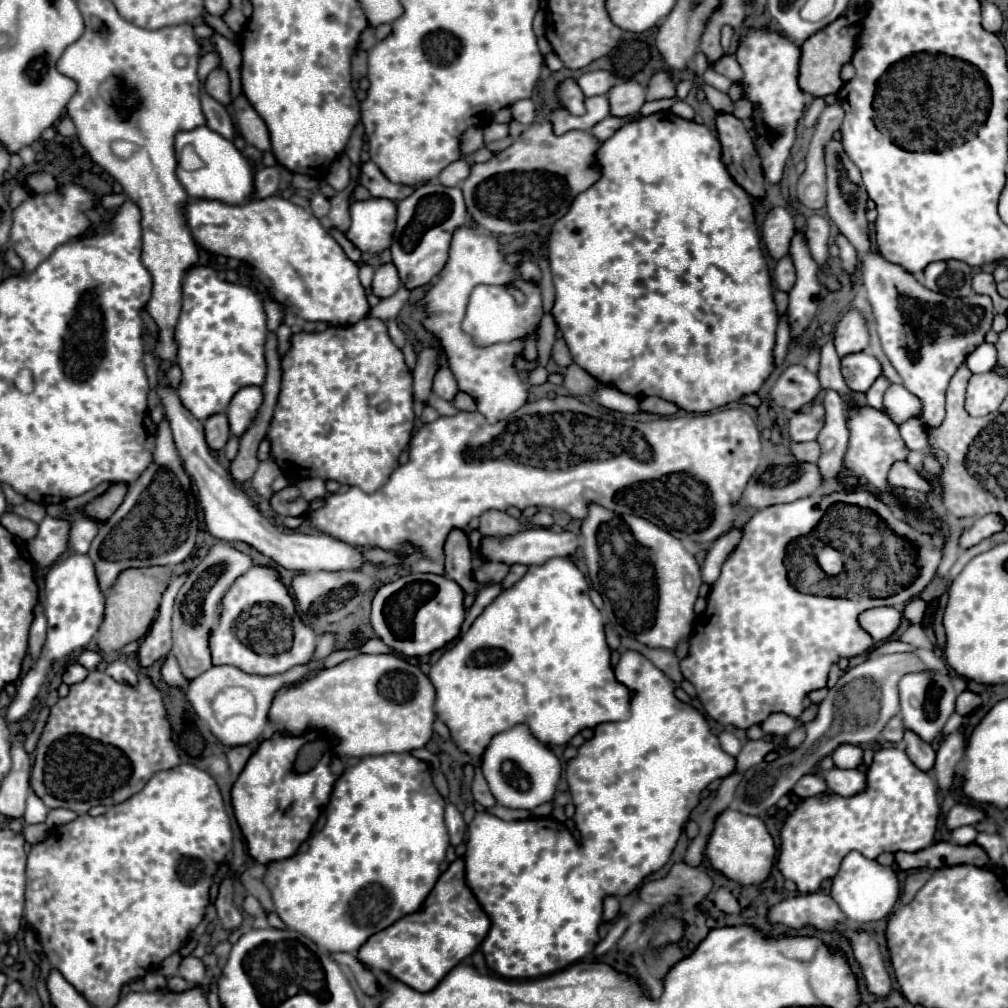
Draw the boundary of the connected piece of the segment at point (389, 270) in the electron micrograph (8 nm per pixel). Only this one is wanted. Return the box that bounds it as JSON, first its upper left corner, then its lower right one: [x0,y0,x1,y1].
[371,264,401,298]

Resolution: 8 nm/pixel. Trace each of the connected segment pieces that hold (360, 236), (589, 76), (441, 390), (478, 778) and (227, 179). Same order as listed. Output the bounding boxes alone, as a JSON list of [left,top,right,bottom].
[[345,198,397,254],[577,70,615,96],[433,366,459,400],[471,768,497,808],[175,126,253,204]]

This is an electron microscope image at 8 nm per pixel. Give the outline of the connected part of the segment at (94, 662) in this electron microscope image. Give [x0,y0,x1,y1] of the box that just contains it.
[77,650,103,670]

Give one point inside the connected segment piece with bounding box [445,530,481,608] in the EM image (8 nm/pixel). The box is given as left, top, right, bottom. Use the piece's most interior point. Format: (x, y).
(458, 557)

